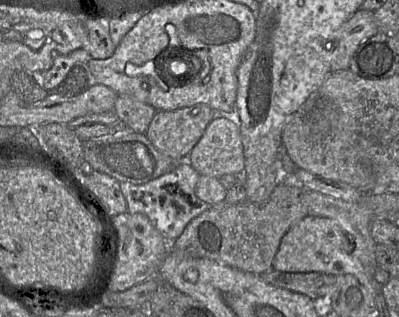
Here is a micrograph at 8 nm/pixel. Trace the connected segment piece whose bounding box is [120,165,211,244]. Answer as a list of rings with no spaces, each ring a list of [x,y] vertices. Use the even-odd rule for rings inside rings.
[[[179,165],[175,170],[163,174],[144,184],[120,182],[121,191],[127,201],[127,213],[145,214],[153,226],[169,241],[175,243],[185,227],[197,216],[211,207],[195,194],[200,174],[192,165]]]

